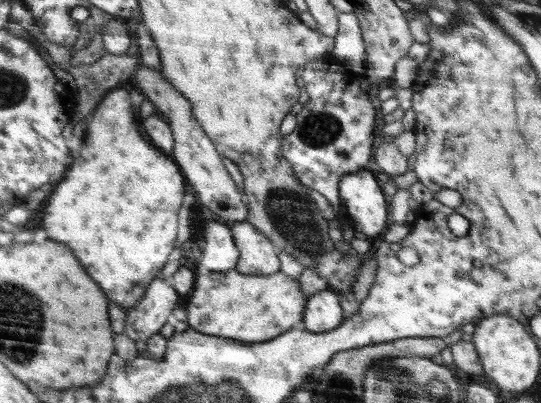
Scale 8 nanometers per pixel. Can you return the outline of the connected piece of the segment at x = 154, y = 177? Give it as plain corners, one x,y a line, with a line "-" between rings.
122,88
110,90
102,97
94,115
92,115
92,119
88,123
84,142
86,149
84,147
82,148
80,159
76,159
76,163
70,166
70,169
67,171
67,176
62,182
49,189
50,202
48,203
48,207
46,207
44,228
50,233
52,239
62,241
62,243
70,245
76,251
76,255
80,257
80,261
84,261
84,267
88,269
88,273
92,273
92,277
96,277
96,281
100,281
100,285
104,285
104,293
108,293
108,301
118,303
126,312
131,307
135,307
143,299
152,280
158,277
160,269
164,267
164,263
168,261
168,255
174,249
176,231
178,231
178,211
180,211
180,207
184,203
182,201
184,199
184,177
182,177
180,166
176,165
175,161
168,159
166,155
162,155
158,149
154,149
146,139
142,139
140,125
136,121
134,111
132,111
130,95
128,95
128,91
124,91

